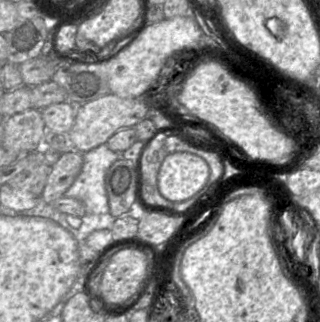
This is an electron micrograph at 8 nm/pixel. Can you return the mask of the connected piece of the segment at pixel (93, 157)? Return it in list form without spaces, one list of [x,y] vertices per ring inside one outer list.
[[[106,143],[83,153],[82,169],[64,196],[80,200],[86,214],[108,213],[105,176],[110,166],[121,157],[122,153],[110,150]]]

